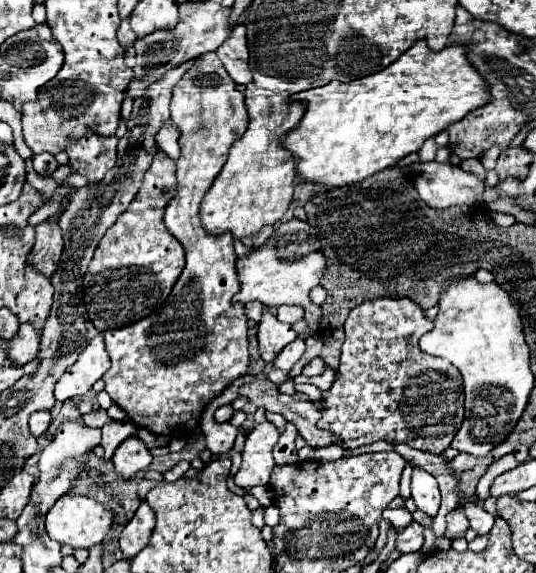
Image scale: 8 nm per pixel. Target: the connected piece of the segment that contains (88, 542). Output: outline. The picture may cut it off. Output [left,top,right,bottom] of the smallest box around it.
[46,494,114,548]

